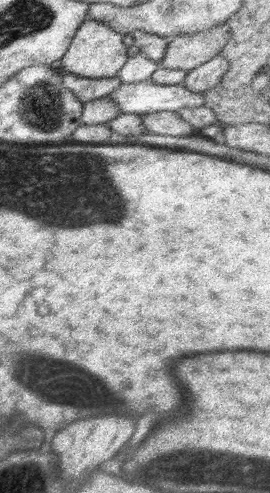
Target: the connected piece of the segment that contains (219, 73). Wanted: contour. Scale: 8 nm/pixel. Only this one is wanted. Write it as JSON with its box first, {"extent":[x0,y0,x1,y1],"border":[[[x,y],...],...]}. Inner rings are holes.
{"extent":[181,57,230,93],"border":[[[212,57],[209,61],[202,63],[199,67],[188,72],[187,77],[181,83],[187,91],[203,93],[213,89],[219,84],[225,72],[228,70],[230,61],[225,57]]]}

